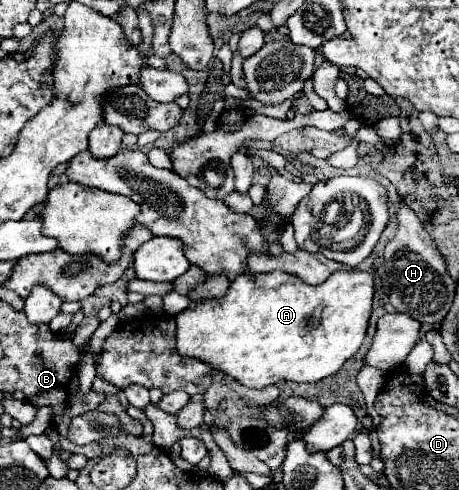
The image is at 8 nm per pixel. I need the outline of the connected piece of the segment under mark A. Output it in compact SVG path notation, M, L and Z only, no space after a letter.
M283 271L239 275L223 297L201 299L195 307L177 313L177 351L195 357L213 369L223 371L245 387L261 389L277 381L313 383L341 369L341 365L357 353L363 343L373 303L373 277L365 271L335 271L321 285L305 285L301 279Z

